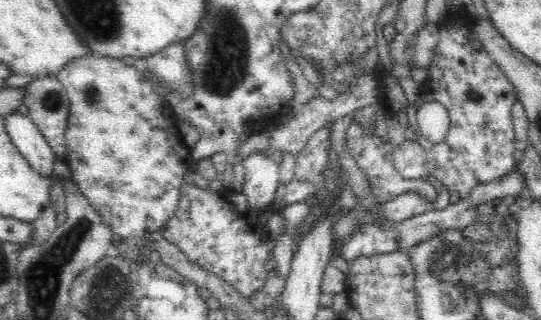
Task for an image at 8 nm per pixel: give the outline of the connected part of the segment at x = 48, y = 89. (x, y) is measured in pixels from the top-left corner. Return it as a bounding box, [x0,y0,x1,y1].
[22,77,70,160]

